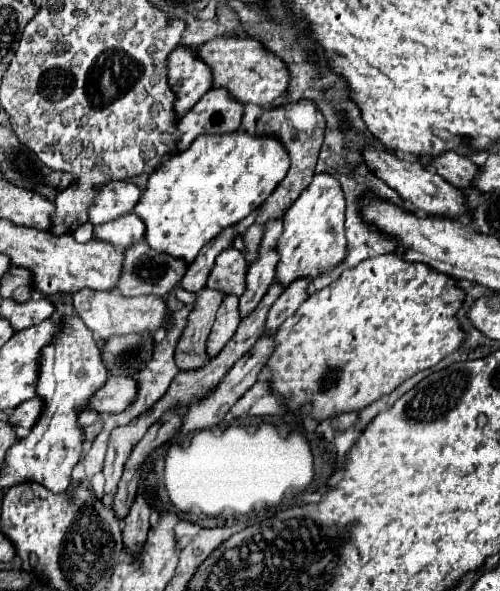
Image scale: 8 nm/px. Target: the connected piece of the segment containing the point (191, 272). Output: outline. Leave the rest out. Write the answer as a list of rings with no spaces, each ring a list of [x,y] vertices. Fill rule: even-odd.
[[[235,226],[223,230],[223,234],[219,234],[217,238],[213,238],[207,246],[203,246],[203,250],[197,254],[197,258],[187,266],[185,276],[181,278],[181,286],[187,292],[199,292],[201,288],[205,288],[205,282],[209,278],[209,272],[213,268],[213,260],[217,258],[219,252],[223,252],[225,248],[231,246],[231,240],[235,238]]]

